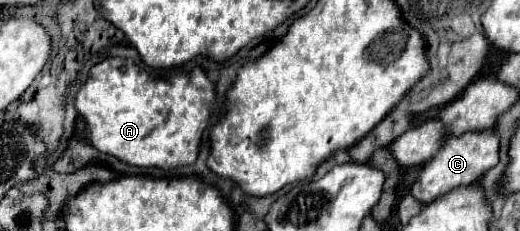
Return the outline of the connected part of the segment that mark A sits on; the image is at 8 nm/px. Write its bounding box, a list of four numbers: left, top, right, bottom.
[75,57,215,167]

